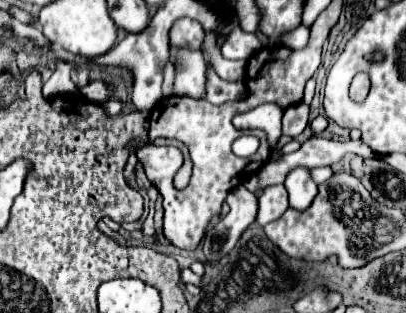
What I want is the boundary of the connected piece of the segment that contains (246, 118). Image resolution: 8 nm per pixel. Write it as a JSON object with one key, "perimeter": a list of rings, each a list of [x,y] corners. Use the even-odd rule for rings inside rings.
{"perimeter":[[[263,103],[259,107],[255,107],[253,111],[241,113],[239,117],[235,117],[235,127],[241,131],[251,131],[251,129],[263,129],[269,137],[271,147],[275,147],[279,135],[281,135],[281,115],[283,109],[275,103]]]}

